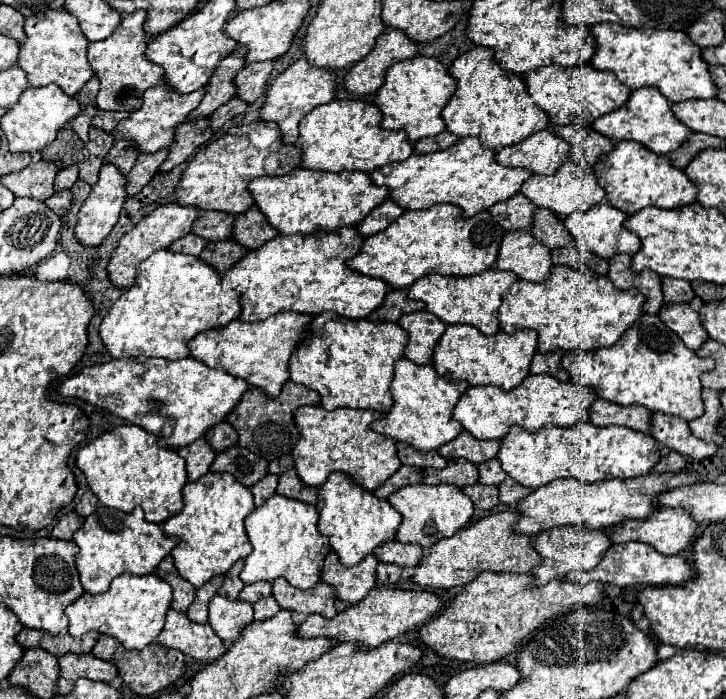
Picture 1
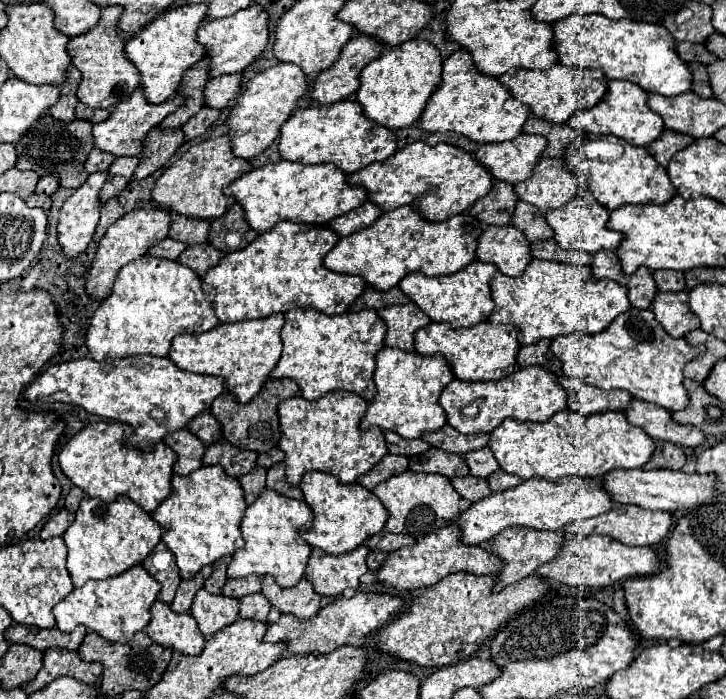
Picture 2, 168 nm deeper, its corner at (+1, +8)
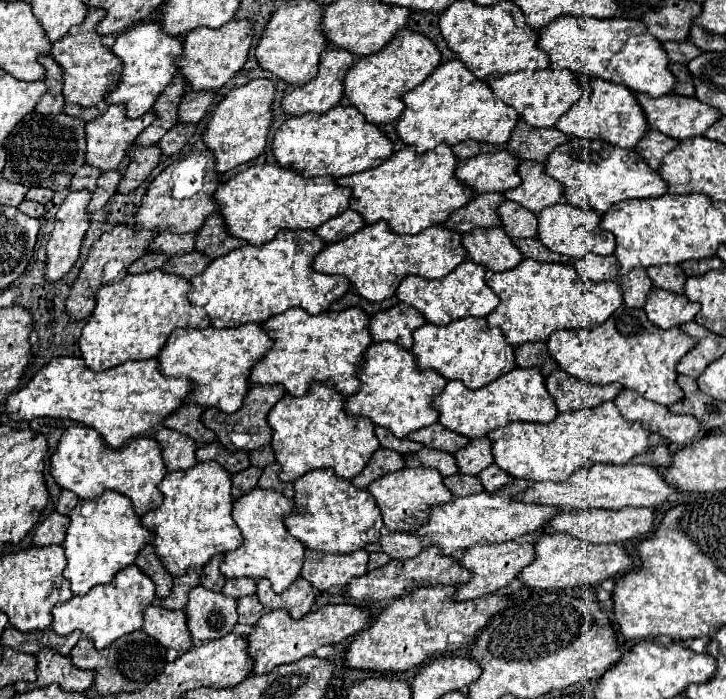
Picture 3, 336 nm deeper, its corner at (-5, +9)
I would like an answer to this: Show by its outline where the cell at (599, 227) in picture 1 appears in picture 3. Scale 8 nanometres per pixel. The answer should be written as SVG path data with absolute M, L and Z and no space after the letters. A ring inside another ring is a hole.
M561 201L557 205L545 207L537 215L537 239L549 249L559 255L565 255L569 259L583 259L589 253L595 255L611 255L613 253L613 235L601 231L599 227L599 215L585 209L573 209L569 203Z

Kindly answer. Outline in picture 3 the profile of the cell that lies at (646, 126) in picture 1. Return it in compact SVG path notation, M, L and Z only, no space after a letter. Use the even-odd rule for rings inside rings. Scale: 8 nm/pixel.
M591 79L589 81L589 93L583 95L557 123L555 129L559 129L565 135L583 137L583 139L599 139L609 141L611 145L633 149L637 141L647 131L647 121L643 109L637 105L635 93L629 93L623 85L613 85L609 81Z

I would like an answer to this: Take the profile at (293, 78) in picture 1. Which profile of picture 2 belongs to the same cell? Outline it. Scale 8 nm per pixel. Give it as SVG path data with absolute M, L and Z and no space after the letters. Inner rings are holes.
M279 62L277 66L257 74L237 98L237 104L233 106L231 116L227 120L235 156L251 160L261 154L275 138L279 138L281 126L287 122L291 112L297 108L297 102L305 94L309 94L309 82L305 72L295 64Z

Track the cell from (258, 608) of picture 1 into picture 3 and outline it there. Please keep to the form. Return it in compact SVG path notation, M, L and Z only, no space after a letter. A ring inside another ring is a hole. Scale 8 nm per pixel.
M249 595L237 599L237 613L239 613L239 623L255 625L259 617L265 613L265 607L261 605L261 601L257 601L255 595Z

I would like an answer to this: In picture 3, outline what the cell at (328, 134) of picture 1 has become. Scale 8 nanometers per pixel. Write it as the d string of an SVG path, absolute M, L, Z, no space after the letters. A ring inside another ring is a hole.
M337 105L323 115L309 113L299 117L289 117L275 133L271 143L273 155L279 165L295 169L303 177L345 177L353 173L367 171L381 165L393 153L393 143L355 107Z

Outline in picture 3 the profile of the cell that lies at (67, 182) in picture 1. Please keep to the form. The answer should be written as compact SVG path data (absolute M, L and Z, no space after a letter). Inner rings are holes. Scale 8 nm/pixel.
M33 187L33 189L27 191L25 197L31 199L31 201L39 201L39 203L47 205L53 199L53 191L51 189L45 189L45 187Z

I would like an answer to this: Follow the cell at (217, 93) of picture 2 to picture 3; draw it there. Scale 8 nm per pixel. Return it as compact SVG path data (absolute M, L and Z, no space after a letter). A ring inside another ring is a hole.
M185 93L177 109L179 123L199 123L205 117L213 99L215 99L215 93Z

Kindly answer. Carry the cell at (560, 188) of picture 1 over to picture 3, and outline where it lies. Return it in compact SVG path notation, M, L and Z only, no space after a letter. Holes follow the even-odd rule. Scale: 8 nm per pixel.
M521 161L517 167L521 185L515 189L509 189L505 197L533 213L539 213L543 207L559 203L563 197L563 187L559 181L553 181L553 177L549 177L543 171L543 165L545 163L537 163L537 161ZM537 205L543 205L543 207L537 207Z

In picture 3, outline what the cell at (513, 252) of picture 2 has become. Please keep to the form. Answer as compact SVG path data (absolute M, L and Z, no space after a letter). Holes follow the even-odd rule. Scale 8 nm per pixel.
M501 227L493 229L473 229L461 235L461 245L467 251L467 257L479 265L485 265L489 271L509 271L521 263L519 249L511 243L507 233Z

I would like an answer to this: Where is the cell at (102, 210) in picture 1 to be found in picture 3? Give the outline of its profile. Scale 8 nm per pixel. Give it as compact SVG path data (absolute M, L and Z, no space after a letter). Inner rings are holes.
M69 193L55 215L55 229L47 243L45 281L59 281L77 261L79 249L89 229L89 215L85 213L91 193Z

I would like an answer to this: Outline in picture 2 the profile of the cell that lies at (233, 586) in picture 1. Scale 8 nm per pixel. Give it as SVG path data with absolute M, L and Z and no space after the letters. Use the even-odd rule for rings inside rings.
M225 556L225 558L219 558L219 562L213 564L213 574L207 578L205 582L205 590L211 592L211 594L221 594L223 586L227 584L227 566L231 562L231 556Z

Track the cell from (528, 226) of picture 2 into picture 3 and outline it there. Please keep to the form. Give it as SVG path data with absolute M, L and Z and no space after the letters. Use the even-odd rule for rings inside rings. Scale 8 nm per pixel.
M503 201L497 209L497 215L501 219L501 225L509 237L515 239L527 239L537 235L537 215L531 213L529 209L513 203L513 201Z

